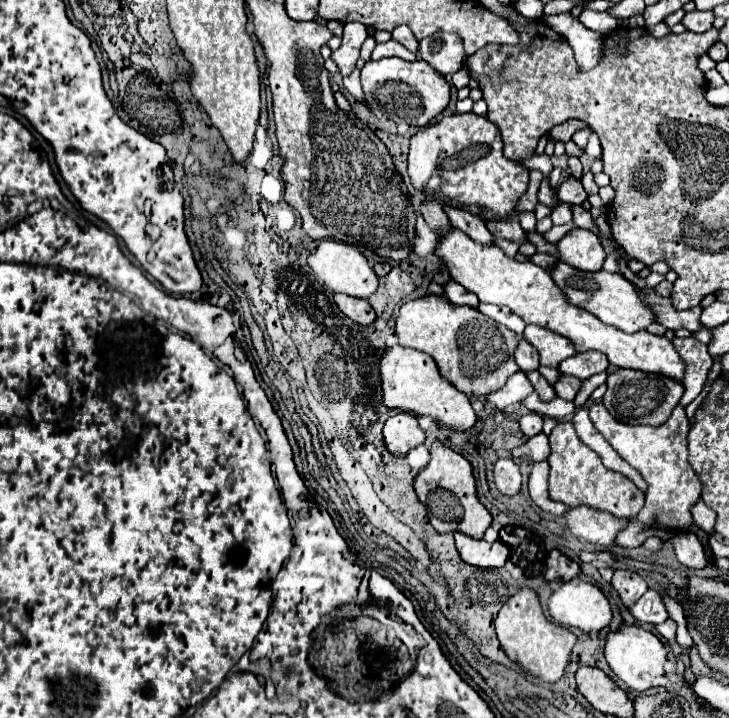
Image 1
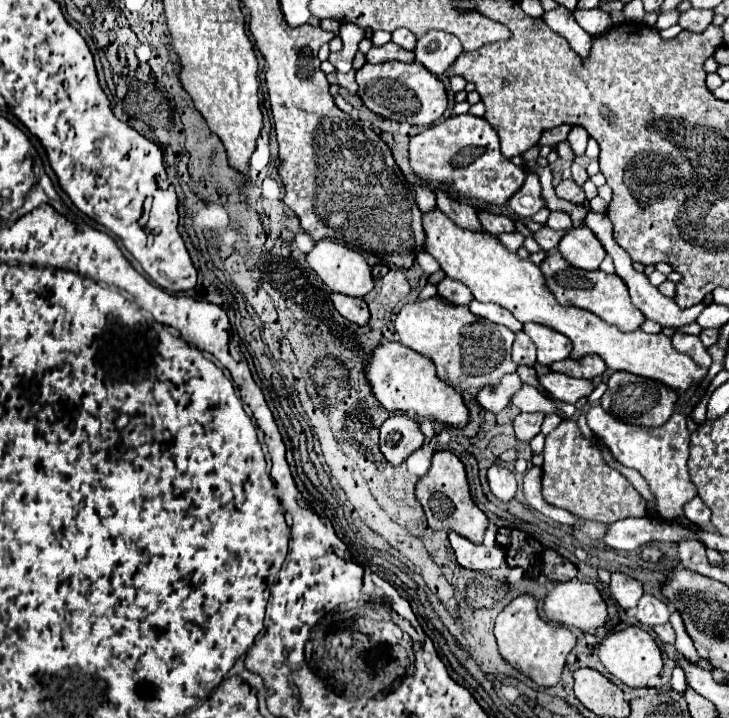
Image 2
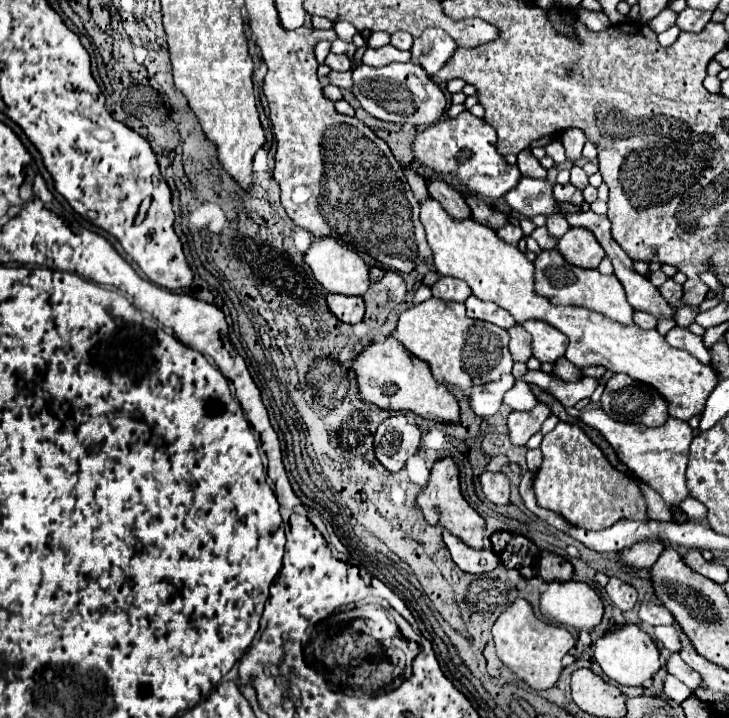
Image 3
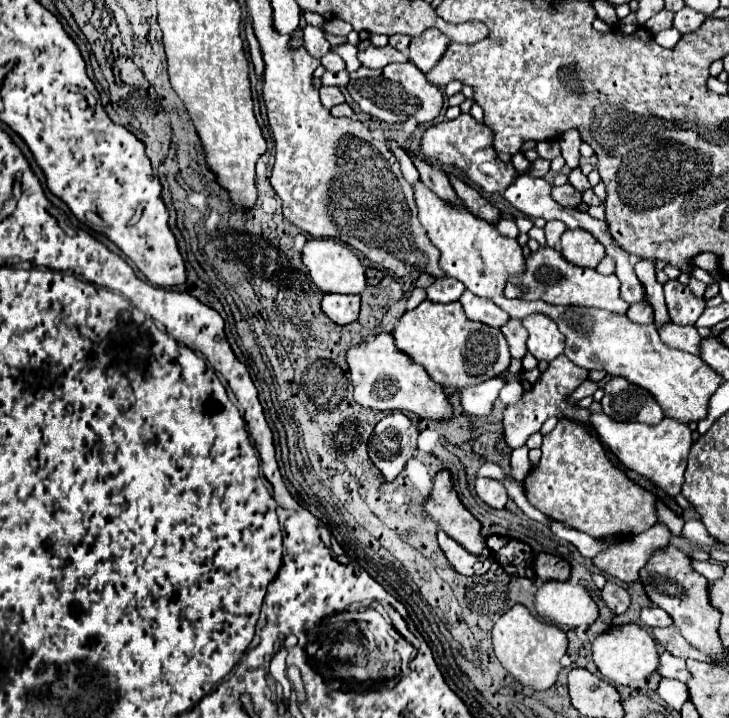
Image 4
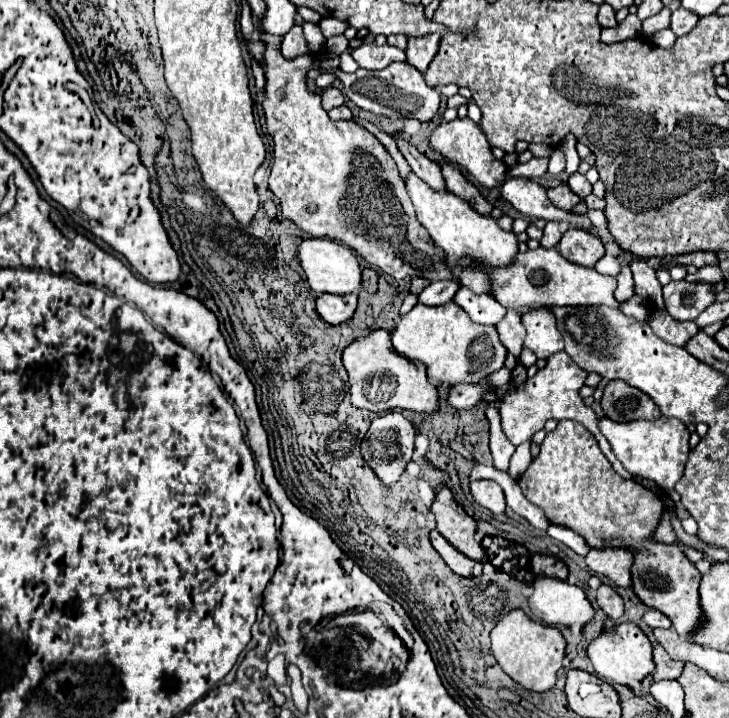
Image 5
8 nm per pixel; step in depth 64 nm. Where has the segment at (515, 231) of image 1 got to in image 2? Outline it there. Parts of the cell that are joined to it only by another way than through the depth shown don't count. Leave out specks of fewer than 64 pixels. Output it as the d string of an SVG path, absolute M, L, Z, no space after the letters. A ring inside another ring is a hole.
M478 210L478 216L480 216L482 228L494 236L498 236L502 232L514 232L514 220L504 214L492 214L492 212Z

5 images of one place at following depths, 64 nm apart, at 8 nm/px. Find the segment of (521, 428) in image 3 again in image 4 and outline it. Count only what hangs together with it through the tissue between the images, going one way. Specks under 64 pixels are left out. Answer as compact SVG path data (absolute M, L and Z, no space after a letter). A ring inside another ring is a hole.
M560 354L558 358L554 358L548 368L540 374L540 378L532 384L532 390L530 392L524 392L522 400L516 402L516 404L510 404L506 406L504 410L504 436L506 436L506 442L510 448L518 448L518 446L524 446L528 436L534 434L534 432L540 432L542 424L550 418L550 416L556 416L556 418L568 418L568 420L576 420L576 422L582 422L586 426L590 426L590 410L586 408L578 408L576 404L570 404L568 398L570 394L588 378L588 370L586 368L580 368L576 364L572 364L566 354Z

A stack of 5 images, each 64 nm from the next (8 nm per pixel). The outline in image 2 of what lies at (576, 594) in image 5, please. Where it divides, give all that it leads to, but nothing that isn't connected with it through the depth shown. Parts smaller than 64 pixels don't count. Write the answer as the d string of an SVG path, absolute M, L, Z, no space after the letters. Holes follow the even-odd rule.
M558 582L544 598L544 614L550 622L592 632L606 622L606 604L590 582Z

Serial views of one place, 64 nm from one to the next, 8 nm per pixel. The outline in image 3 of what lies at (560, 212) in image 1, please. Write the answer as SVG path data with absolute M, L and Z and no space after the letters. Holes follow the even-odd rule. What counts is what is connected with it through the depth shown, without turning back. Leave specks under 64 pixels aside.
M554 214L554 216L550 216L550 218L548 218L546 228L548 228L548 234L550 234L552 238L560 238L560 236L570 228L570 226L568 226L568 222L566 222L566 218L564 218L564 216Z

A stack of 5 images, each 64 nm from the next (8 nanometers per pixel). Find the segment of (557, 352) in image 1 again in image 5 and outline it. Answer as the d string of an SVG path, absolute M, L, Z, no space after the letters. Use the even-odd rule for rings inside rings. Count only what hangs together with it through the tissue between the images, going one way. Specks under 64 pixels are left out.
M536 308L522 314L522 324L526 328L524 346L528 346L536 358L548 358L564 348L560 330L556 328L556 318L550 308Z

